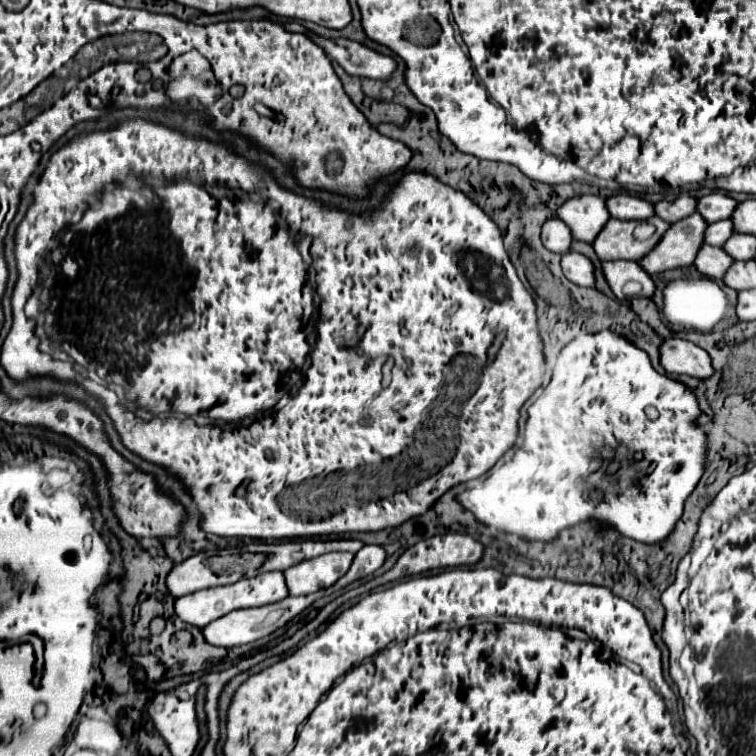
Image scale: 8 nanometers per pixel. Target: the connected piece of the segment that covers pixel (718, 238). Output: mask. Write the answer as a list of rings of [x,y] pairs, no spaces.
[[[725,219],[725,221],[719,221],[719,223],[711,223],[707,227],[707,235],[703,235],[703,237],[705,237],[705,243],[721,247],[731,235],[733,235],[733,225],[731,225],[729,219]]]

